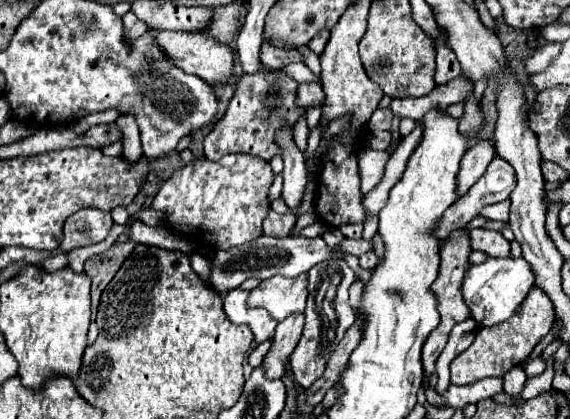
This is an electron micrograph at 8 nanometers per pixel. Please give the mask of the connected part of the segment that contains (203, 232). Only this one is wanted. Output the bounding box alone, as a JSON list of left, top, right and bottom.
[153,155,273,249]

